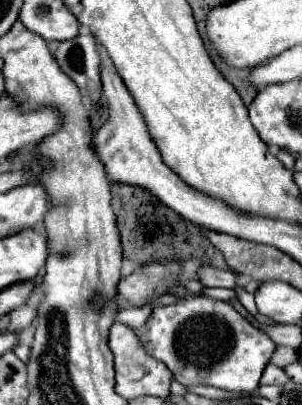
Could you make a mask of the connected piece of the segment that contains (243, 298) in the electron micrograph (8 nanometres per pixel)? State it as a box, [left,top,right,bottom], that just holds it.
[235,289,257,315]

